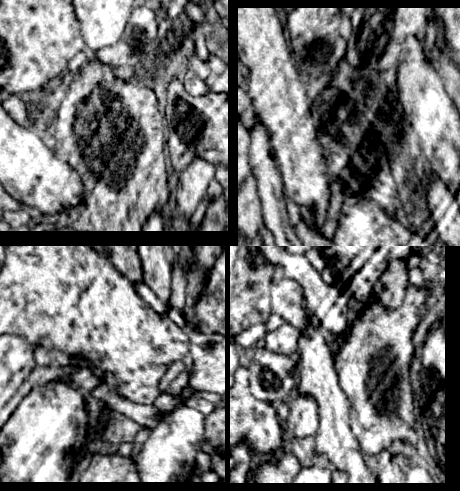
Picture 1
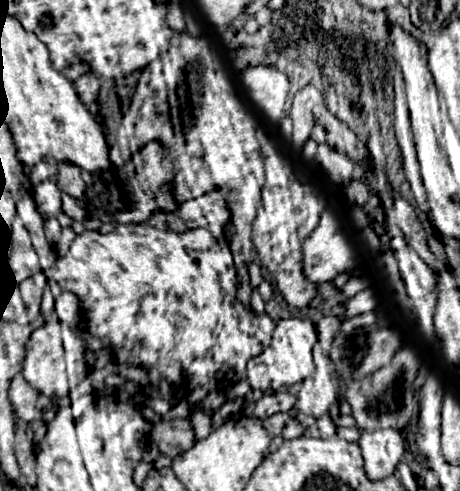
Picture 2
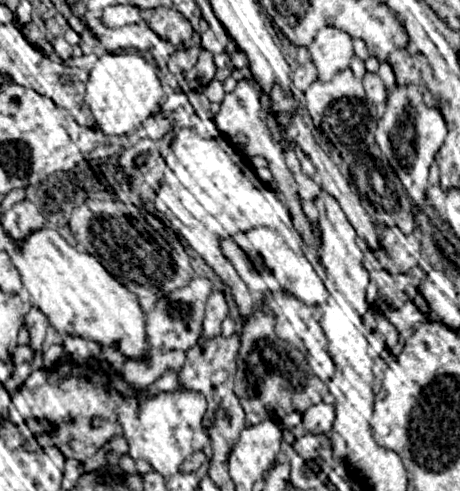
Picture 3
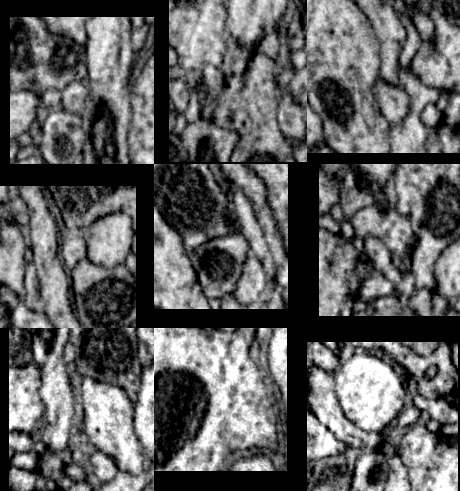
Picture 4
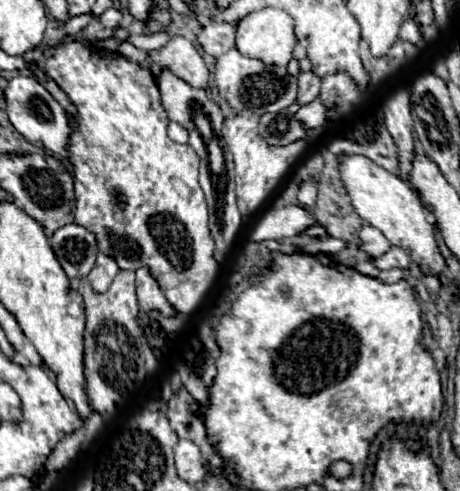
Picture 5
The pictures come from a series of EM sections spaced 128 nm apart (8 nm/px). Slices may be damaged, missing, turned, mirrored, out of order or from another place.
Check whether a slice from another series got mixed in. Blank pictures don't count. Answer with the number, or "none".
none

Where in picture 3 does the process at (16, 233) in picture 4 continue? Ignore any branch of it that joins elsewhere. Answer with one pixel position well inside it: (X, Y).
(240, 114)

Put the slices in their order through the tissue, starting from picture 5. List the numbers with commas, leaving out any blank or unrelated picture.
5, 4, 3, 1, 2

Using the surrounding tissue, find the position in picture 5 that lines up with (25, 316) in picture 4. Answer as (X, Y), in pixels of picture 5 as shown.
(177, 94)

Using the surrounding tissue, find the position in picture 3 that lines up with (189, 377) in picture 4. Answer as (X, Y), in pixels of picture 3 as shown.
(457, 379)

